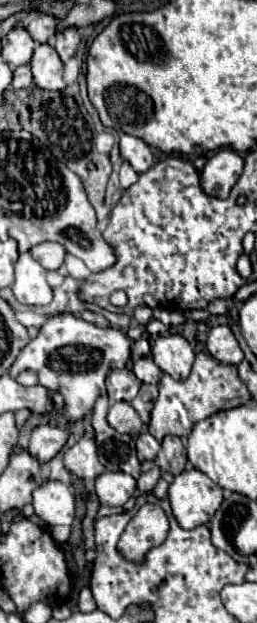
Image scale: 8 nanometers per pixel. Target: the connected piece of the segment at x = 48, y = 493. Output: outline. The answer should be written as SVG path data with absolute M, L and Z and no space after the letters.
M47 480L33 492L35 514L49 526L71 524L75 518L75 500L71 488L63 482Z

